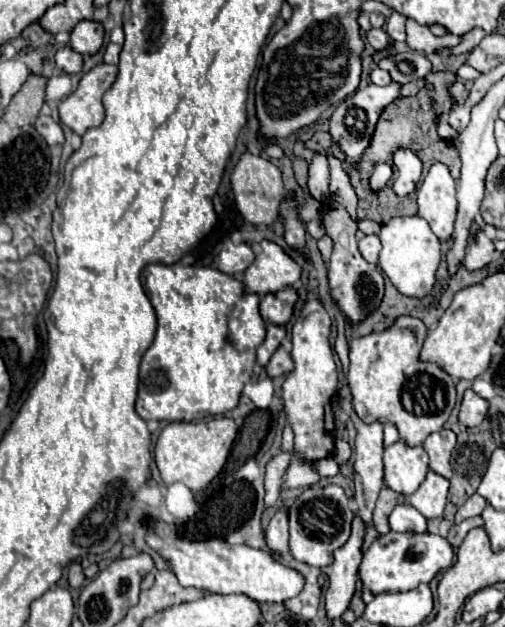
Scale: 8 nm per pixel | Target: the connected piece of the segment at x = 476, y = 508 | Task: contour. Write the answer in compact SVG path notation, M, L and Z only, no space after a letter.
M472 494L468 500L466 500L466 504L456 512L456 522L462 522L462 520L466 520L466 518L470 518L470 516L478 516L478 514L482 514L482 510L486 508L486 498L482 498L480 494Z

